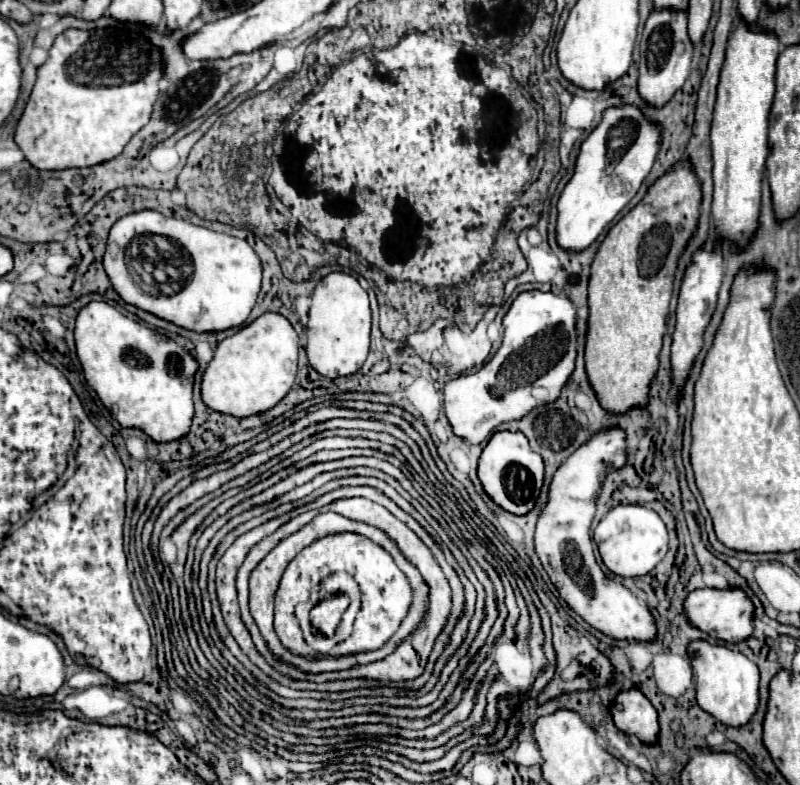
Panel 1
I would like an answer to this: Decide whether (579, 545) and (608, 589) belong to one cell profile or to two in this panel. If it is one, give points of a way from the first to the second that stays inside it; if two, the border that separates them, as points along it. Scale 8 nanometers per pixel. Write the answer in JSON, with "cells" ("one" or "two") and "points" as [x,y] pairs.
{"cells":"one","points":[[588,559],[607,590]]}

